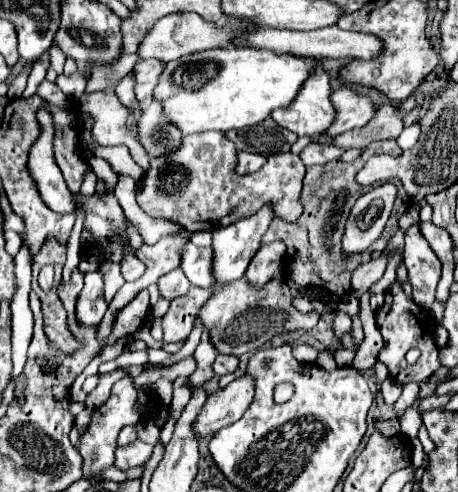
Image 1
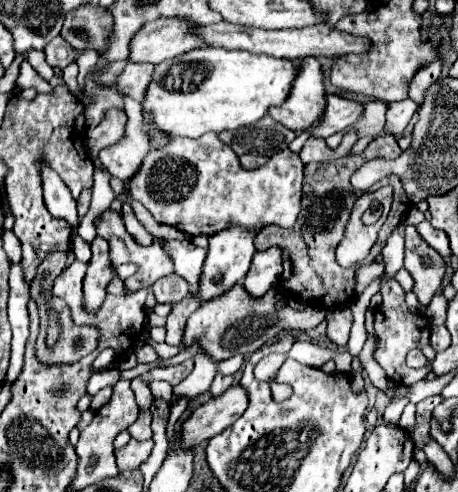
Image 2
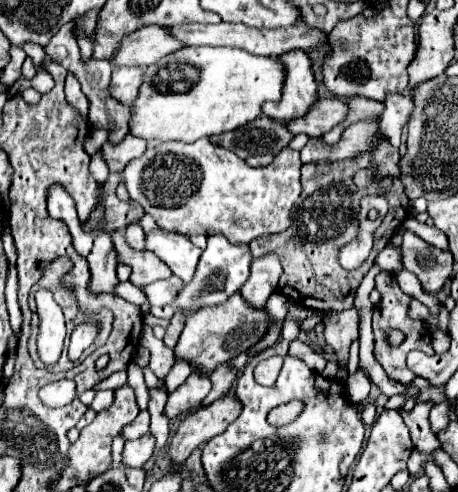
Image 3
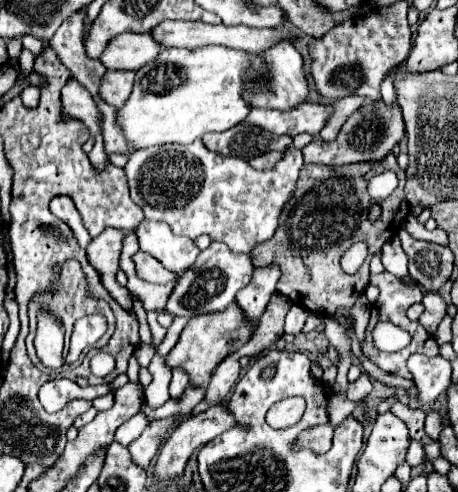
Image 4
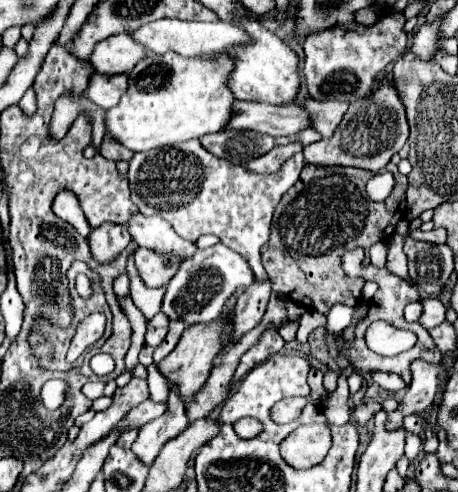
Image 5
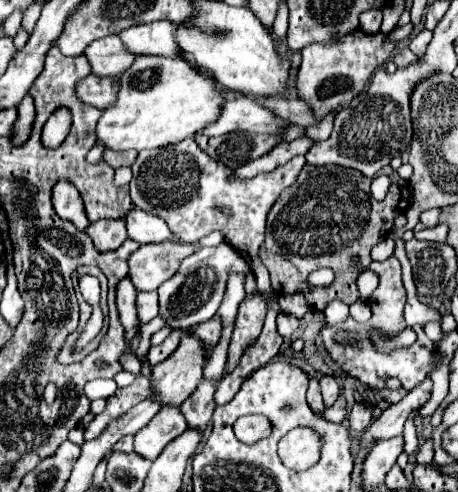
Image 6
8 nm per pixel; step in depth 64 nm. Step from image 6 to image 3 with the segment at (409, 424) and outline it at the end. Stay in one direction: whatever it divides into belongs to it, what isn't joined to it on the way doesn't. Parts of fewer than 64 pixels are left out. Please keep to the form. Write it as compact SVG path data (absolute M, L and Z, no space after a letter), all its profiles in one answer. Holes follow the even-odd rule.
M412 450L412 456L408 458L408 470L410 470L410 474L416 474L426 462L433 462L434 459L430 454L424 454L424 452L420 452L420 450Z

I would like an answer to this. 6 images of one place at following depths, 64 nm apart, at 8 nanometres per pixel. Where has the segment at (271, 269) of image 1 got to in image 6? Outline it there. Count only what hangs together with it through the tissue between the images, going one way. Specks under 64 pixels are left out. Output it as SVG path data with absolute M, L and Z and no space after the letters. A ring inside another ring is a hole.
M258 292L254 294L254 298L244 300L240 304L240 310L236 316L236 328L228 348L226 374L230 374L238 366L244 352L258 340L262 324L264 324L264 316L266 316L266 302L262 300Z

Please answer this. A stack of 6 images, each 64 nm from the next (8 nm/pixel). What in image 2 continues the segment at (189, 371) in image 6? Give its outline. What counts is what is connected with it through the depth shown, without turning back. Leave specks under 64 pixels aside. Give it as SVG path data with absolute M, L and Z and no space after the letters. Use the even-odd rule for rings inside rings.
M236 284L236 288L232 288L224 296L218 296L216 300L200 304L200 308L186 322L182 346L186 348L196 342L198 350L216 362L226 360L234 354L248 356L248 354L256 352L260 346L264 346L270 338L278 336L278 332L282 332L282 330L302 330L302 332L312 330L326 316L326 310L322 310L318 306L312 306L310 310L294 310L290 306L276 310L276 300L278 300L276 288L270 290L262 298L252 298L252 296L248 296L248 292L244 292L242 284Z

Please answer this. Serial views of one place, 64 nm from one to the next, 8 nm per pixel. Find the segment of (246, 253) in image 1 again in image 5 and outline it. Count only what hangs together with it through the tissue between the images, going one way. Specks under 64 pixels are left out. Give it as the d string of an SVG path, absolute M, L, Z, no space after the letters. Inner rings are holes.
M218 242L206 250L196 250L196 256L190 256L180 264L176 276L166 284L162 312L170 320L184 320L186 324L208 324L216 320L224 308L224 302L238 286L248 286L254 282L254 274L248 262L232 252L228 246Z

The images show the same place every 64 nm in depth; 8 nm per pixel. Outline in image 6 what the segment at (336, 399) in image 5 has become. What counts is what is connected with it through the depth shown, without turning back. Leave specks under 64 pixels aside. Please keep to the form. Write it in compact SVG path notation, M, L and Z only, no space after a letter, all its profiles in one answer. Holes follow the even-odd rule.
M340 396L338 402L332 408L326 408L324 410L324 418L328 422L342 422L346 418L346 398Z

